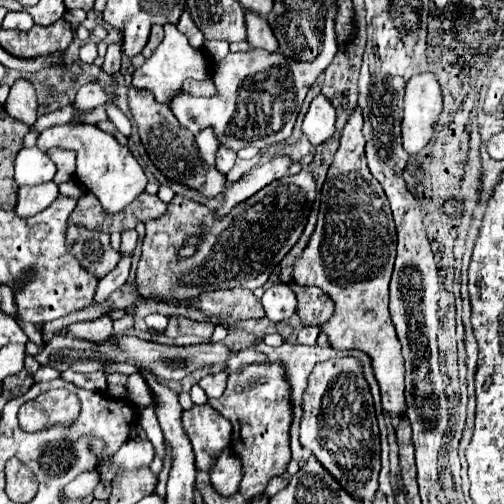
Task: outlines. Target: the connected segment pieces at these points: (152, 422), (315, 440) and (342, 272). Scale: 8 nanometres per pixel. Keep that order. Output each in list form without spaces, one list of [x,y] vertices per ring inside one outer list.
[[[145,408],[140,415],[139,424],[143,428],[157,454],[163,459],[165,456],[164,436],[153,408]]]
[[[342,356],[342,358],[330,358],[326,362],[320,362],[314,366],[308,378],[308,386],[304,390],[302,400],[302,422],[300,422],[300,442],[306,446],[318,462],[324,464],[324,468],[340,482],[344,490],[348,490],[352,496],[370,502],[376,488],[378,488],[378,472],[380,472],[380,432],[374,412],[374,398],[370,392],[370,386],[362,372],[362,362],[354,356]]]
[[[356,106],[342,130],[340,148],[322,186],[316,230],[294,262],[294,282],[318,286],[334,300],[336,312],[322,324],[330,346],[340,350],[358,348],[370,354],[384,412],[404,416],[404,358],[388,312],[388,284],[396,260],[396,228],[388,198],[366,164],[362,124],[362,112]]]

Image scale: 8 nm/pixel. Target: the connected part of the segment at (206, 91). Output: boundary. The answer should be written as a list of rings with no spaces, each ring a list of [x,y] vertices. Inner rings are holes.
[[[208,76],[208,80],[202,80],[202,82],[196,82],[196,80],[186,80],[182,84],[182,90],[194,94],[194,96],[212,96],[216,94],[216,88],[214,88],[214,82],[212,78]]]

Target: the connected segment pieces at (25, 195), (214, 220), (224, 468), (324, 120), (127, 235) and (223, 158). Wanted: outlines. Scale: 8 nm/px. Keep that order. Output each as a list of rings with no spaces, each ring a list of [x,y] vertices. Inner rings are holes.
[[[54,182],[40,186],[20,186],[14,212],[20,218],[30,218],[48,208],[56,200],[56,196],[58,196],[58,186]]]
[[[302,170],[296,176],[288,176],[274,180],[272,184],[264,186],[260,192],[256,192],[254,196],[250,196],[248,200],[244,200],[244,204],[236,204],[236,208],[232,208],[230,216],[216,216],[216,210],[188,200],[184,196],[174,196],[172,202],[168,204],[168,212],[162,218],[156,220],[148,220],[146,222],[146,236],[144,236],[144,244],[142,244],[142,258],[136,270],[136,286],[134,292],[138,298],[156,298],[156,300],[192,300],[198,298],[204,292],[212,292],[212,290],[220,290],[220,288],[236,288],[236,286],[244,286],[244,288],[258,288],[262,286],[268,276],[272,274],[272,270],[276,268],[276,264],[286,256],[286,252],[296,244],[296,240],[300,238],[308,212],[312,208],[316,196],[316,184],[314,178],[310,176],[310,172]],[[200,234],[200,248],[192,254],[192,258],[188,260],[176,260],[176,248],[180,248],[180,244],[184,244],[184,240],[188,236],[196,236]]]
[[[224,450],[224,454],[218,458],[214,470],[212,470],[212,484],[222,494],[234,494],[240,482],[240,460],[232,454],[232,450]]]
[[[318,94],[312,100],[312,104],[304,116],[302,132],[308,136],[308,140],[312,144],[322,144],[334,134],[334,130],[336,130],[334,124],[336,124],[334,104],[324,94]]]
[[[135,229],[126,230],[121,234],[120,254],[123,256],[126,251],[133,251],[138,240],[138,233]]]
[[[220,146],[218,148],[218,154],[216,154],[216,170],[220,170],[220,172],[226,174],[226,172],[232,170],[234,162],[236,162],[236,154],[232,150]]]

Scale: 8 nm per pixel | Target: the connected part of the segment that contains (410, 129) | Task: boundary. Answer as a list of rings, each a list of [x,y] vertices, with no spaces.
[[[416,74],[406,84],[402,144],[408,154],[420,152],[432,138],[442,112],[442,92],[434,74]]]

